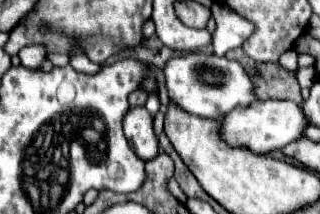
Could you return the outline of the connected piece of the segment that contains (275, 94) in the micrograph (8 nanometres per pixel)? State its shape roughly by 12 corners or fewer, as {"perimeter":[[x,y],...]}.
{"perimeter":[[239,48],[227,58],[241,62],[261,100],[303,104],[295,72],[279,62],[253,62]]}

